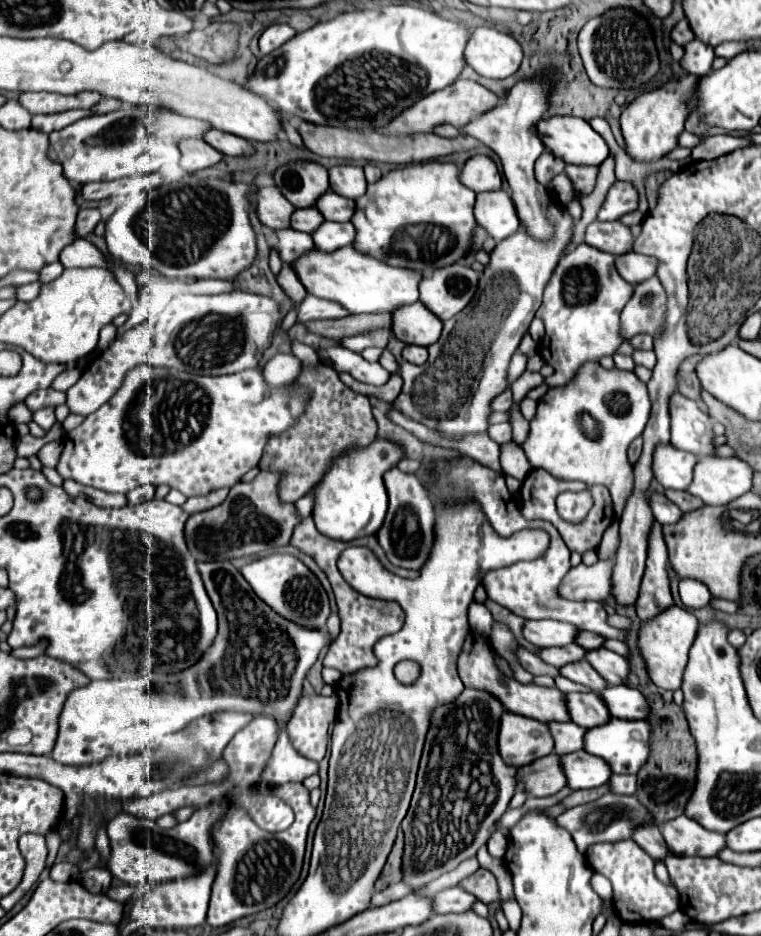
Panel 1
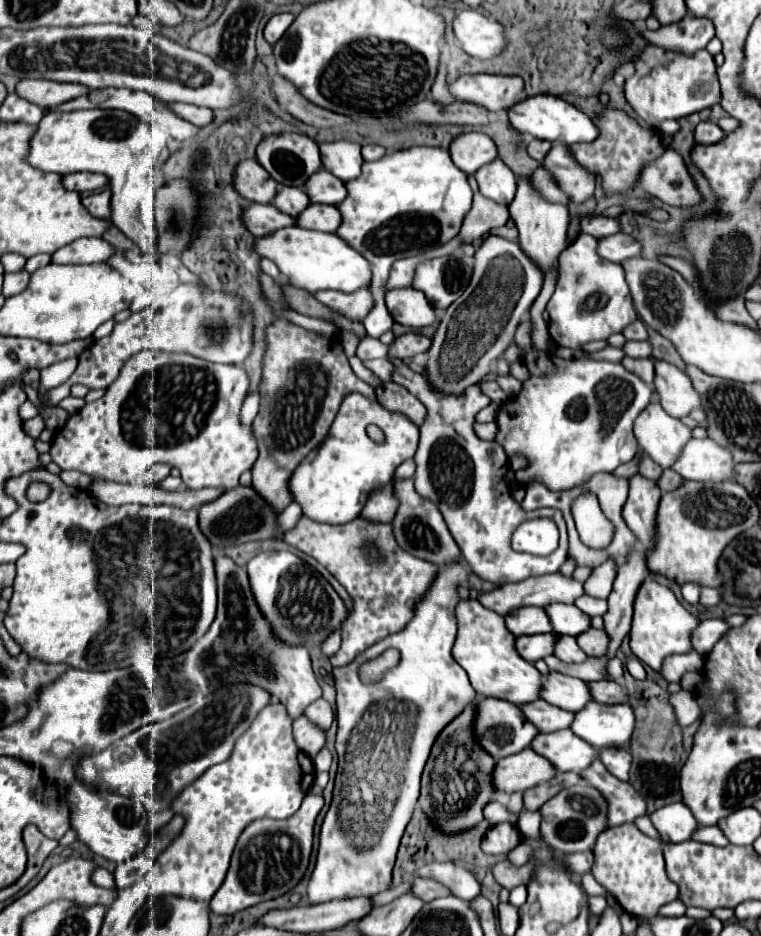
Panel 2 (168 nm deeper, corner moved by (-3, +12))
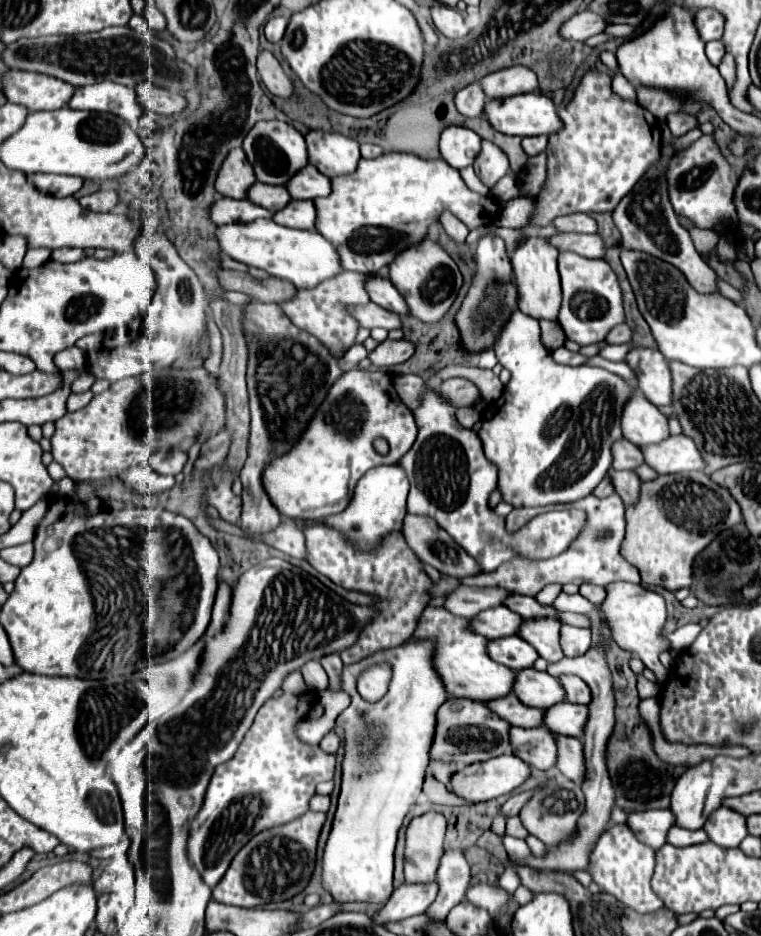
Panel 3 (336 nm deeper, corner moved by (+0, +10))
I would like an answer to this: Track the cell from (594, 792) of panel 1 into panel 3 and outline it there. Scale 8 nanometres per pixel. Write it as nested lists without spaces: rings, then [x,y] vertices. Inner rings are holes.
[[[522,792],[522,794],[510,796],[510,798],[508,798],[508,800],[502,804],[500,814],[502,814],[502,816],[506,816],[506,818],[516,816],[516,814],[518,814],[518,810],[520,810],[520,806],[524,806],[526,798],[530,798],[530,794],[532,794],[532,792]]]

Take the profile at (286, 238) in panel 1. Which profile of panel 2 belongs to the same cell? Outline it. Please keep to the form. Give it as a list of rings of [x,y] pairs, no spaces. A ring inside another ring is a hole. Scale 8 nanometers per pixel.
[[[249,204],[245,208],[245,224],[249,224],[249,232],[253,232],[257,238],[269,236],[281,228],[295,226],[297,220],[285,212],[281,212],[273,204]]]

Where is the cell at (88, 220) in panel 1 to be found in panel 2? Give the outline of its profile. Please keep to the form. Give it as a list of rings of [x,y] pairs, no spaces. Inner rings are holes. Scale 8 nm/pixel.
[[[103,190],[103,192],[97,192],[97,194],[85,196],[81,202],[83,202],[85,208],[89,208],[89,212],[93,212],[95,218],[105,220],[105,218],[111,216],[109,200],[111,200],[111,190]]]

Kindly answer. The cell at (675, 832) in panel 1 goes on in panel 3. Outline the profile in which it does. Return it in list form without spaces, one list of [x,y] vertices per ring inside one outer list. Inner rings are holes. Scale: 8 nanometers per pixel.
[[[670,810],[630,812],[626,826],[642,844],[658,850],[666,842],[666,830],[674,826],[674,814]]]

